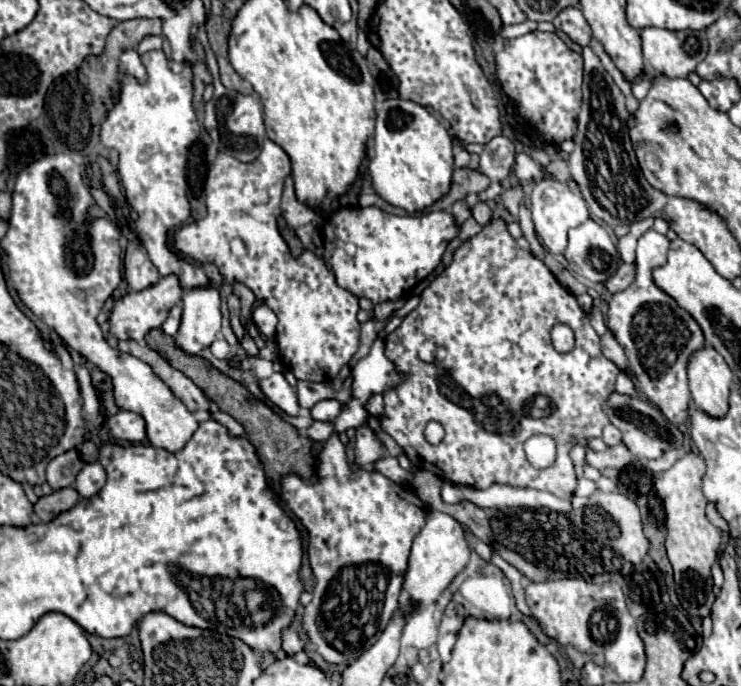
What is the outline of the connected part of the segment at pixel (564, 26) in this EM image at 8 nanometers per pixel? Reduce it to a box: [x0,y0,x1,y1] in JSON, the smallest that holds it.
[554,7,592,47]

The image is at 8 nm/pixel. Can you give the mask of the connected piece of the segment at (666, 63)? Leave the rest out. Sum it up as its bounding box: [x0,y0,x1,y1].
[640,27,708,79]

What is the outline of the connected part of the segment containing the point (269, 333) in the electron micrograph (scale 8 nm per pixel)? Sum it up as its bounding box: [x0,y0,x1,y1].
[252,305,278,337]

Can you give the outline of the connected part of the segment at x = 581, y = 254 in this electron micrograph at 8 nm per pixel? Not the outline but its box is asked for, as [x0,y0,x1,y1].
[564,219,618,283]

